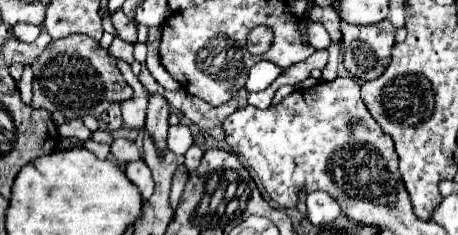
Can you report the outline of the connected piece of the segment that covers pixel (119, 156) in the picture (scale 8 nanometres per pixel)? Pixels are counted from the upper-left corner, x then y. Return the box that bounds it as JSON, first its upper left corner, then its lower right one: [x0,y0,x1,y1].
[110,138,140,164]

